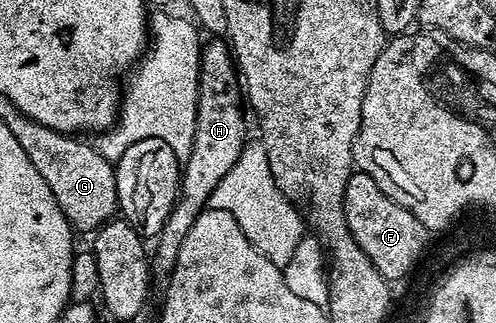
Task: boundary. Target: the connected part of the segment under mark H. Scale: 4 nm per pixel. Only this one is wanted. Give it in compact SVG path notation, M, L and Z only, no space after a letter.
M213 39L204 44L199 65L198 113L192 151L184 162L181 171L180 196L159 236L156 236L149 262L153 291L156 296L167 294L172 269L176 265L181 243L197 217L206 210L209 199L225 175L231 171L247 142L245 119L241 113L241 91L237 83L237 67L230 46L221 39Z

